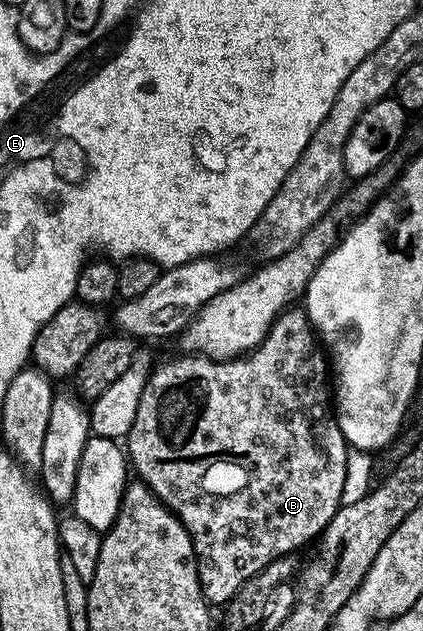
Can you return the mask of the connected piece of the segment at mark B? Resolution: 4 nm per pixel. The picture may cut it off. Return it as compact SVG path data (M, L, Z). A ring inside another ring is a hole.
M277 320L267 331L265 338L242 356L221 360L200 355L180 355L174 361L163 362L158 369L156 366L143 387L143 395L139 395L139 411L135 411L135 423L131 423L127 438L127 457L136 476L185 525L193 541L193 553L197 557L201 590L205 600L213 607L228 603L243 587L243 583L247 583L247 579L254 577L276 557L296 554L296 549L304 541L312 542L325 530L327 523L331 523L331 519L342 506L343 479L347 475L347 459L351 449L339 427L335 405L331 400L330 362L316 332L301 333L299 322L285 320Z

